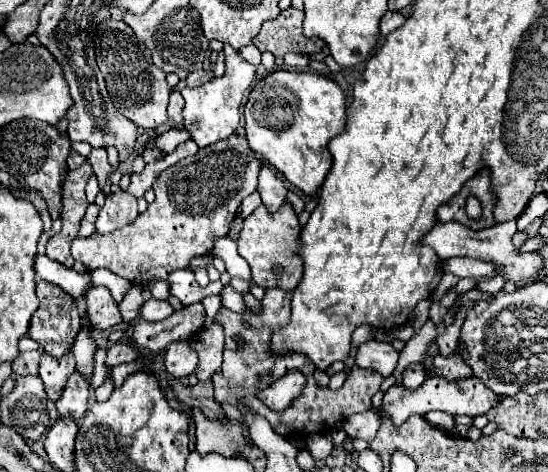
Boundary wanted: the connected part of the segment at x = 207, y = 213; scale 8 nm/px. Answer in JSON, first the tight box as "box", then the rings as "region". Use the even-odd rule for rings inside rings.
{"box":[72,135,260,285],"region":[[[230,135],[224,141],[218,141],[214,145],[208,145],[200,149],[194,157],[186,157],[178,161],[176,165],[168,167],[152,185],[156,193],[156,201],[148,205],[146,213],[140,213],[134,223],[100,235],[94,233],[90,237],[76,237],[72,241],[72,257],[80,263],[84,263],[86,269],[108,269],[132,283],[148,285],[156,279],[168,279],[168,275],[176,269],[186,269],[192,257],[208,255],[214,247],[214,243],[220,237],[226,237],[230,231],[230,223],[234,221],[240,201],[256,191],[260,173],[260,161],[256,159],[256,153],[250,149],[248,139],[242,135]]]}

